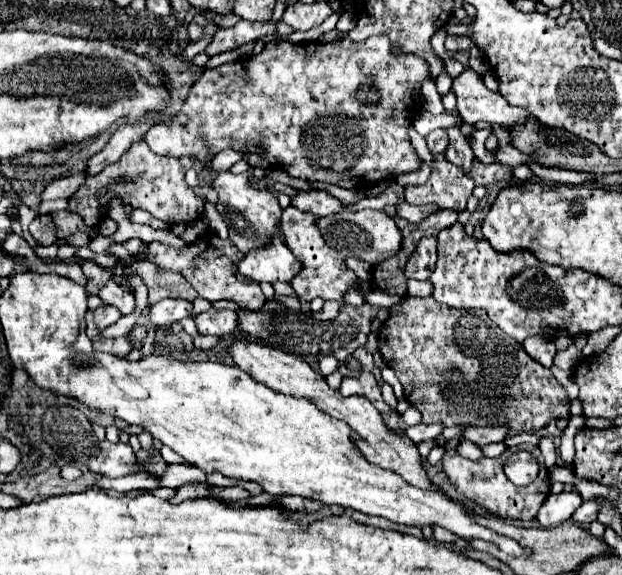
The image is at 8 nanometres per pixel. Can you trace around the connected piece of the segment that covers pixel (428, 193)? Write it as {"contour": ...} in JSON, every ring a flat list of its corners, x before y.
{"contour":[[434,155,434,169,424,185,408,187,406,201,412,205,436,203,440,209,464,211,476,183,462,173,460,167,446,161,444,155]]}

